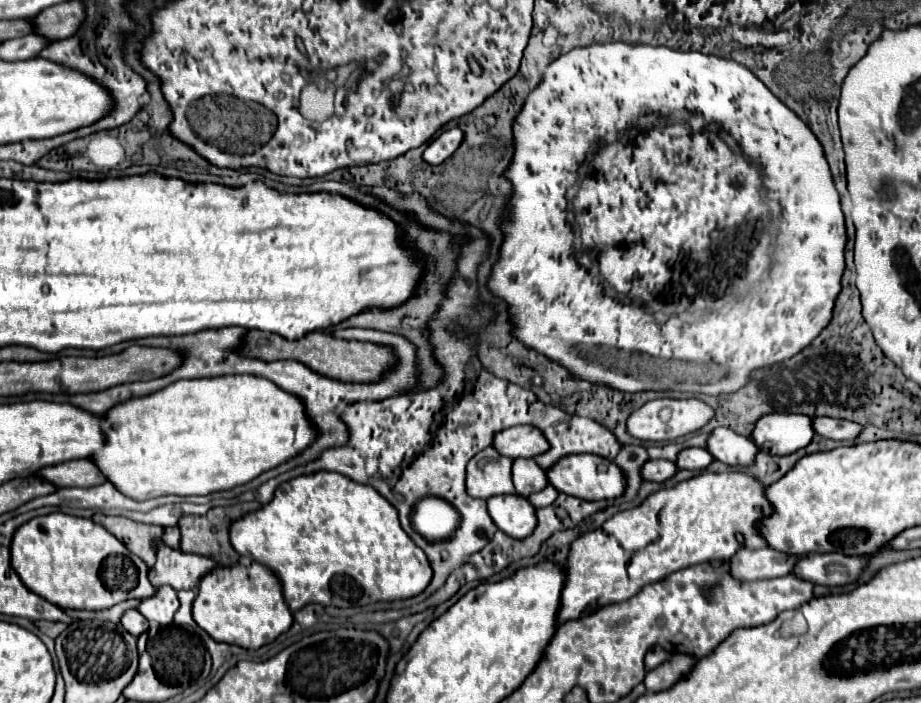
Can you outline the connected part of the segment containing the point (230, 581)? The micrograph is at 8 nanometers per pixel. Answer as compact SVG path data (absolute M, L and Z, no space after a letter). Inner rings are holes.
M251 562L249 566L233 564L229 568L213 568L203 576L193 602L193 620L217 642L257 650L287 632L293 616L283 600L279 578L275 578L267 566Z

